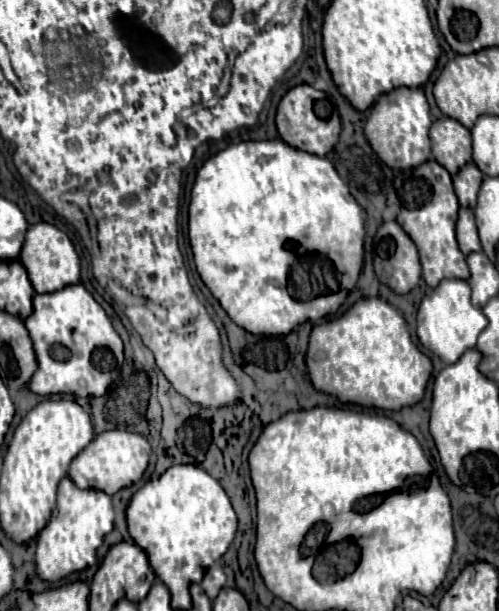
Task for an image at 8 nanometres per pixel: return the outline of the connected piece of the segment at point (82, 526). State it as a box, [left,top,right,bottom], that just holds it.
[36,476,114,582]

